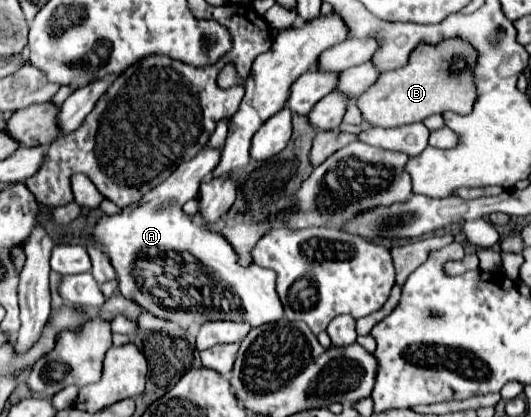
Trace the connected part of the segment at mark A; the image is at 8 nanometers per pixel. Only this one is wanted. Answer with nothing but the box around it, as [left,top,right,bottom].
[92,149,282,329]

